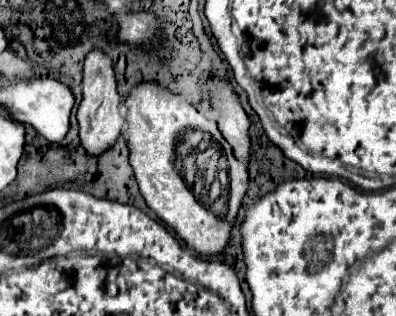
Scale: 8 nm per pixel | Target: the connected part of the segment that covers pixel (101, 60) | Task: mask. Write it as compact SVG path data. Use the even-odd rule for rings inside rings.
M92 50L84 60L82 92L84 92L84 98L76 114L80 124L80 140L82 140L82 148L88 154L96 156L108 150L110 146L114 146L124 126L124 118L120 114L120 94L116 90L116 78L114 78L114 64L112 64L112 58L102 50Z

